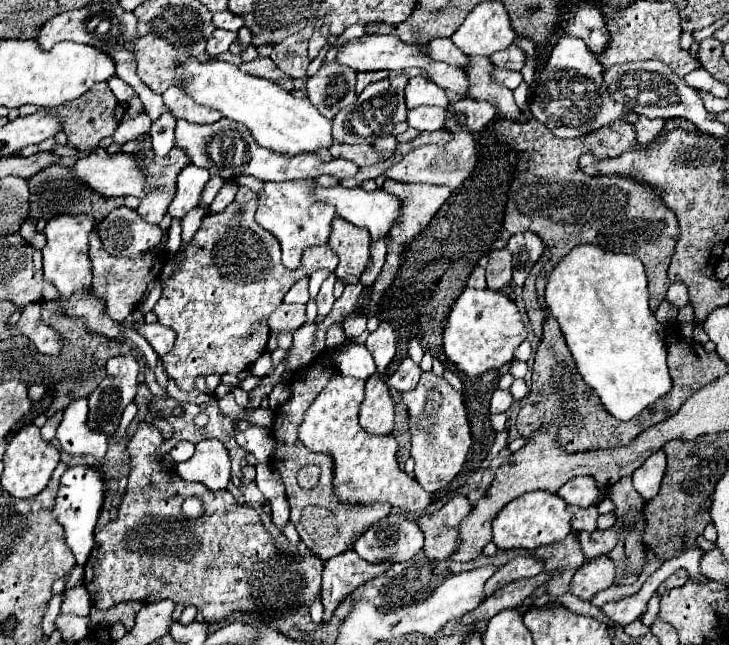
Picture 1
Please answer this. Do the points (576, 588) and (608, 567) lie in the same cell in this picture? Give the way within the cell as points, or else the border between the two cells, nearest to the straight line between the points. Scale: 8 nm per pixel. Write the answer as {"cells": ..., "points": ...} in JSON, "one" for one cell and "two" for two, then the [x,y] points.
{"cells":"one","points":[[591,575]]}

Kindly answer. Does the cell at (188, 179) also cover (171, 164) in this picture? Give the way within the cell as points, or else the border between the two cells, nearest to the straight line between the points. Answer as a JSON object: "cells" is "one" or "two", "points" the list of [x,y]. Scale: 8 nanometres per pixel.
{"cells":"two","points":[[167,213],[168,207],[171,205],[176,194],[178,175],[190,163]]}

